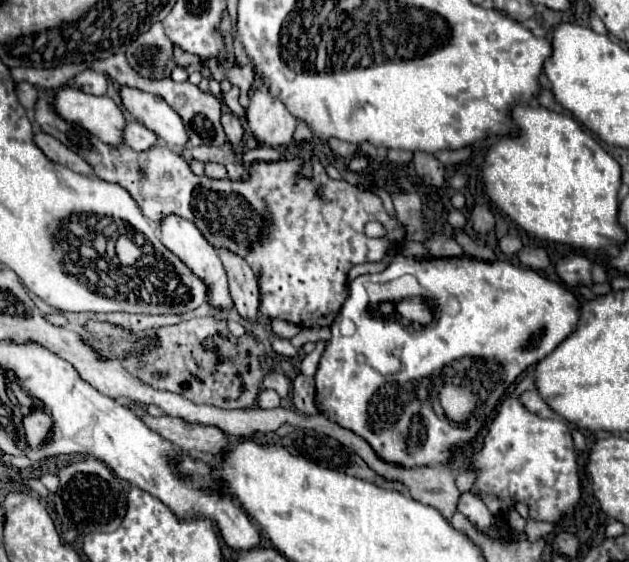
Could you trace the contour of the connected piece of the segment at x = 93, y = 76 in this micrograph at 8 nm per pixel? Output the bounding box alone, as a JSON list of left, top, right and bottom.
[74,68,108,96]

